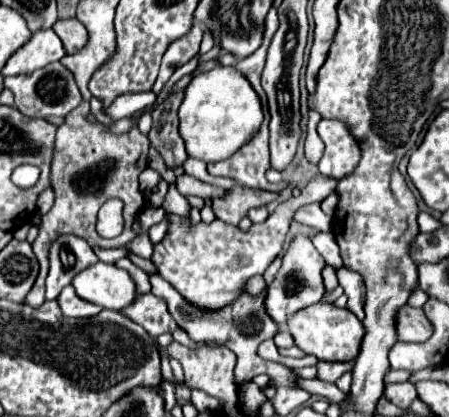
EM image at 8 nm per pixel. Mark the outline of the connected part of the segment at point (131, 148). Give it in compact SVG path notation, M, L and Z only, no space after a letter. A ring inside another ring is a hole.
M87 101L79 105L79 109L71 111L65 119L65 125L59 127L57 141L55 141L55 157L51 165L51 183L55 191L55 205L53 209L41 217L39 237L33 241L33 251L39 259L39 277L27 295L25 303L31 307L39 307L45 301L45 277L49 271L49 247L61 235L77 235L89 243L89 247L123 247L135 239L131 229L135 215L145 207L145 199L139 189L139 173L147 167L147 151L149 139L139 133L139 129L131 129L131 133L113 135L107 133L107 127L101 123L89 123L85 117L89 113ZM119 197L125 203L125 229L115 239L103 239L95 231L97 211L101 205L111 199Z

